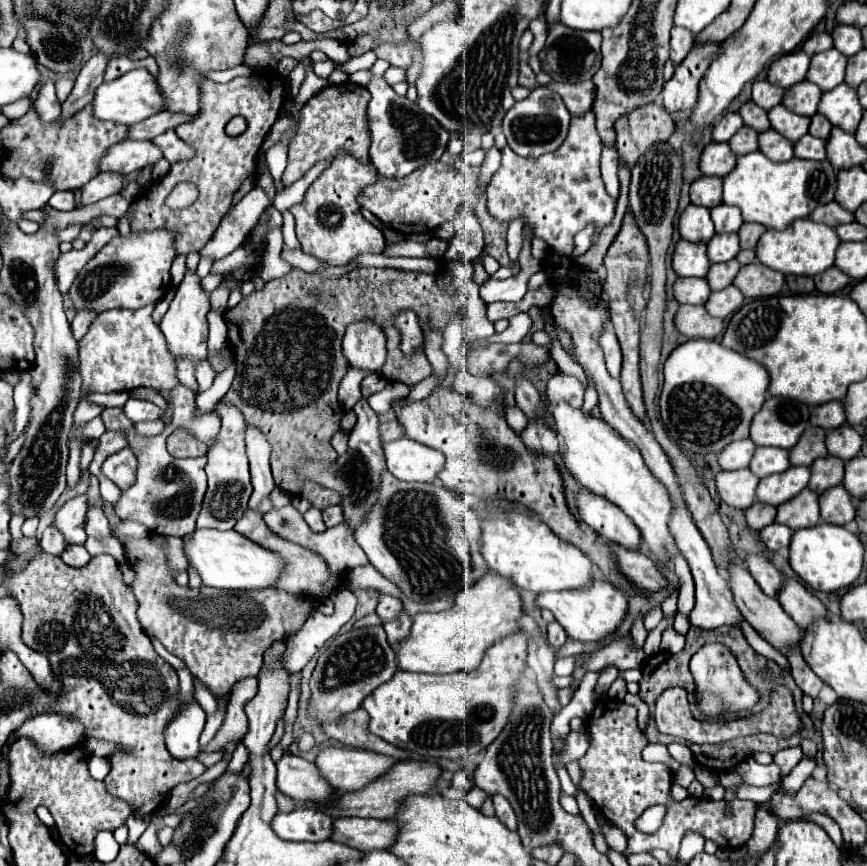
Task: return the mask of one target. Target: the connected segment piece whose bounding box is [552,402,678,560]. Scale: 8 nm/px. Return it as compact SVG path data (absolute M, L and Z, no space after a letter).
M558 402L552 408L552 416L556 420L556 434L562 440L562 464L574 476L574 480L622 508L622 512L638 526L642 540L658 560L664 556L672 558L678 548L668 532L670 500L666 488L646 468L640 450L616 434L608 422L594 418L592 414L584 414L580 408L568 406L568 402Z

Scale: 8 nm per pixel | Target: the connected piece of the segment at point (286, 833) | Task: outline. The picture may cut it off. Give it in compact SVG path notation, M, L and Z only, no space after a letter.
M296 808L292 812L278 812L272 818L272 830L282 840L320 842L332 834L332 818L312 808Z

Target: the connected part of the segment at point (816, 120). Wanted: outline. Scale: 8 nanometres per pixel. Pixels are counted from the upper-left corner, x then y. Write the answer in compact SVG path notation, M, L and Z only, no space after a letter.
M822 114L812 116L812 124L810 124L810 134L812 136L826 140L830 136L830 130L832 130L832 124L828 122L828 118L824 118Z

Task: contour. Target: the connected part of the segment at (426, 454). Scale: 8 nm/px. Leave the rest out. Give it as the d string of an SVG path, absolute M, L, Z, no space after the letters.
M406 436L384 442L388 472L404 482L432 482L444 466L444 454Z

